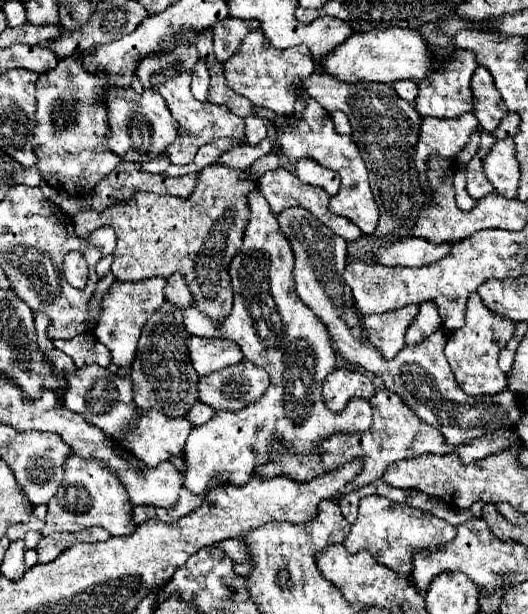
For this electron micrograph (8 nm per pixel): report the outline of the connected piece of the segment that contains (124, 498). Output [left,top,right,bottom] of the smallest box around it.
[42,455,136,535]

